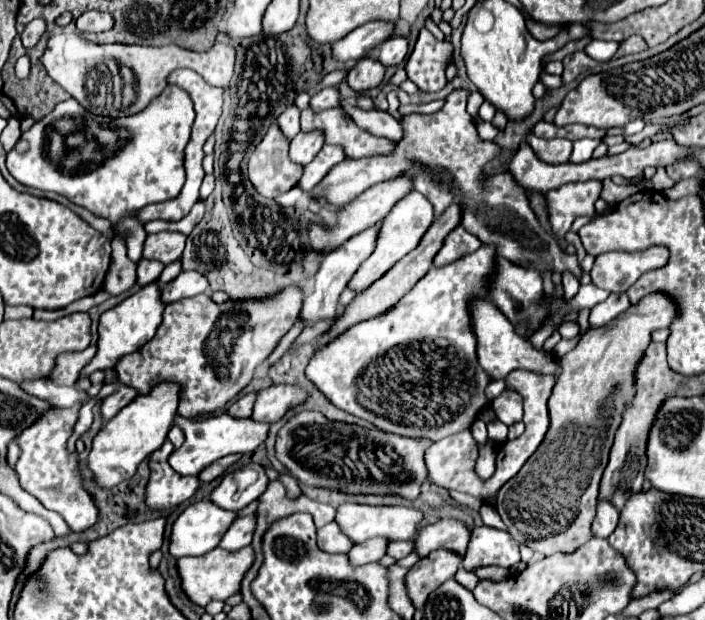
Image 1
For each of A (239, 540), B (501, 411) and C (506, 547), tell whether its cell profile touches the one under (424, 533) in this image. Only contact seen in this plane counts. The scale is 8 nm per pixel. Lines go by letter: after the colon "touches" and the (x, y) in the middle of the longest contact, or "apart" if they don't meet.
A: apart
B: apart
C: touches (468, 543)

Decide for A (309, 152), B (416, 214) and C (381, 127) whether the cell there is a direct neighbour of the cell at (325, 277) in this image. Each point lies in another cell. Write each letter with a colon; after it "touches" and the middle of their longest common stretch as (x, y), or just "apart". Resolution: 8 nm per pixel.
A: apart
B: touches (368, 255)
C: apart

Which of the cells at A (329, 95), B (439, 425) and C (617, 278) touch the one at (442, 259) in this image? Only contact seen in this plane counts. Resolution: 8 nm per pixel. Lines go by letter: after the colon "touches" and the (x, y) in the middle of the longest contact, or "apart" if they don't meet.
A: apart
B: touches (460, 258)
C: apart

